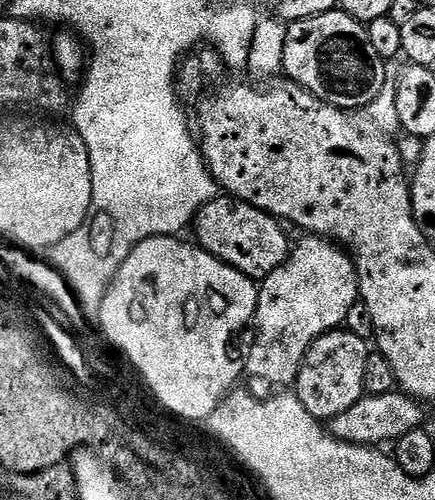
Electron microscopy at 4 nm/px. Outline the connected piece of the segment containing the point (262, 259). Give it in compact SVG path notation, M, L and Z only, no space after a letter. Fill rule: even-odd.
M227 193L210 200L205 207L195 212L195 227L195 242L203 251L209 251L215 259L221 259L226 265L238 269L238 273L250 280L263 281L288 260L290 242L281 220L246 201L233 199Z

